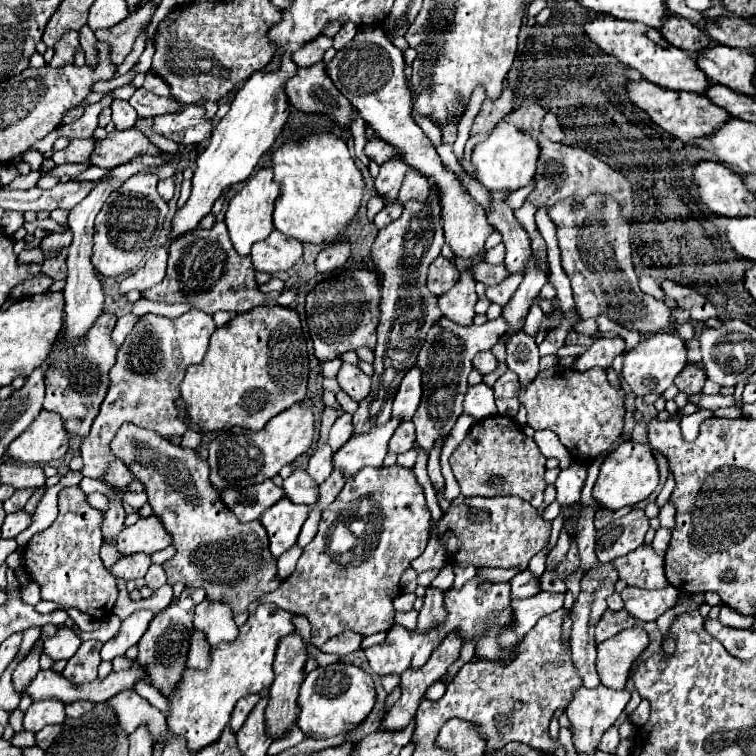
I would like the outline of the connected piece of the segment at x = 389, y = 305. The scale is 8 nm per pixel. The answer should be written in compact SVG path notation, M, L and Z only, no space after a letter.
M430 180L432 190L428 196L428 202L418 202L418 200L410 200L406 202L400 218L378 230L378 236L372 244L372 260L378 268L378 272L382 274L382 302L380 302L380 322L378 322L378 344L374 348L374 374L372 374L372 390L370 394L358 402L358 410L354 412L354 434L362 434L368 432L370 428L376 428L378 424L386 424L386 418L390 418L392 412L392 400L396 396L398 384L404 376L406 370L410 370L416 364L416 356L426 340L426 334L430 330L432 324L436 324L442 318L442 312L436 304L436 296L426 288L426 274L428 274L428 266L440 256L442 244L444 244L444 230L442 230L442 222L440 222L440 200L438 200L438 188L434 184L434 180Z

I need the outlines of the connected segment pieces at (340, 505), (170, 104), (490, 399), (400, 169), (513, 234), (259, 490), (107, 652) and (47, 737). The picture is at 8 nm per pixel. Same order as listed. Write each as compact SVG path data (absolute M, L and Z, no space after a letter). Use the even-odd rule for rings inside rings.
M398 464L388 468L362 468L346 480L338 498L324 510L318 534L304 548L292 576L282 580L276 592L261 596L259 603L272 602L286 612L306 616L312 626L312 644L316 648L346 630L354 630L362 636L390 630L394 626L392 600L400 594L400 576L410 568L410 562L424 552L430 538L428 532L430 510L412 468L402 468ZM362 498L372 500L380 510L380 514L376 512L376 526L374 520L368 522L368 536L356 542L354 550L332 554L328 540L332 526L338 522L336 516L342 516Z
M138 88L128 102L136 108L138 116L162 116L180 110L180 102L176 102L174 98L156 96L152 92L146 92L144 88Z
M484 382L470 386L468 394L464 398L464 412L472 414L476 420L496 416L496 404L494 404L494 390L486 386Z
M390 160L390 162L382 164L380 174L374 180L376 192L382 198L388 198L388 202L398 202L398 190L400 190L406 170L408 170L408 166L402 160Z
M508 192L490 194L490 208L486 210L486 218L488 224L502 234L502 242L506 246L506 268L510 272L520 272L524 270L532 248L526 230L514 218L514 210L506 204L506 198Z
M272 480L262 484L254 484L242 490L224 488L220 490L220 500L226 508L230 508L240 522L252 522L262 516L272 504L276 504L284 496L284 490L278 488Z
M136 610L126 620L122 620L120 632L102 646L102 650L100 650L102 660L114 660L116 656L122 656L130 646L138 644L138 640L146 632L152 618L154 618L154 614L150 610Z
M46 726L40 732L36 732L36 746L46 750L54 742L54 736L58 736L58 728L60 726Z

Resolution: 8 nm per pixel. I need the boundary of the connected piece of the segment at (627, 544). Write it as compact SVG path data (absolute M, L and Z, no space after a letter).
M634 508L630 514L610 522L598 530L596 538L596 558L600 562L610 562L618 556L624 556L644 544L644 534L650 528L649 518L644 510Z

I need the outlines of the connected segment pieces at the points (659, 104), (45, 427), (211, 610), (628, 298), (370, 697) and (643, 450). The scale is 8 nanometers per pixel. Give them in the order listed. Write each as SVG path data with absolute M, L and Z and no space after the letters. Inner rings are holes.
M646 80L630 82L628 84L628 94L630 94L632 104L636 104L644 112L648 112L648 116L652 118L654 124L658 124L662 130L670 132L672 136L680 138L684 144L696 144L700 138L706 138L706 136L714 134L722 124L726 124L732 118L724 108L716 106L706 96L700 96L700 94L694 94L694 92L666 90L666 88L654 86L652 82L646 82Z
M40 410L38 418L8 446L10 458L24 464L46 464L68 450L70 434L56 412Z
M202 600L194 614L194 628L206 634L210 646L220 642L232 642L238 636L238 626L232 620L232 610L220 600Z
M592 194L578 204L572 198L560 200L550 206L548 216L556 224L562 270L570 278L574 306L582 318L608 316L612 322L640 334L672 326L670 306L634 288L634 280L638 278L630 258L630 222L620 214L620 206L612 196ZM586 228L592 228L592 232L582 232Z
M344 662L318 666L314 672L306 676L306 680L300 686L300 696L298 696L300 712L296 726L310 738L338 736L364 722L370 710L374 708L374 700L376 700L374 682L370 674L364 672L362 668Z
M630 440L618 444L610 454L606 454L592 490L592 498L606 510L620 510L624 506L634 506L642 502L654 492L656 486L658 486L658 468L650 446L636 444Z

